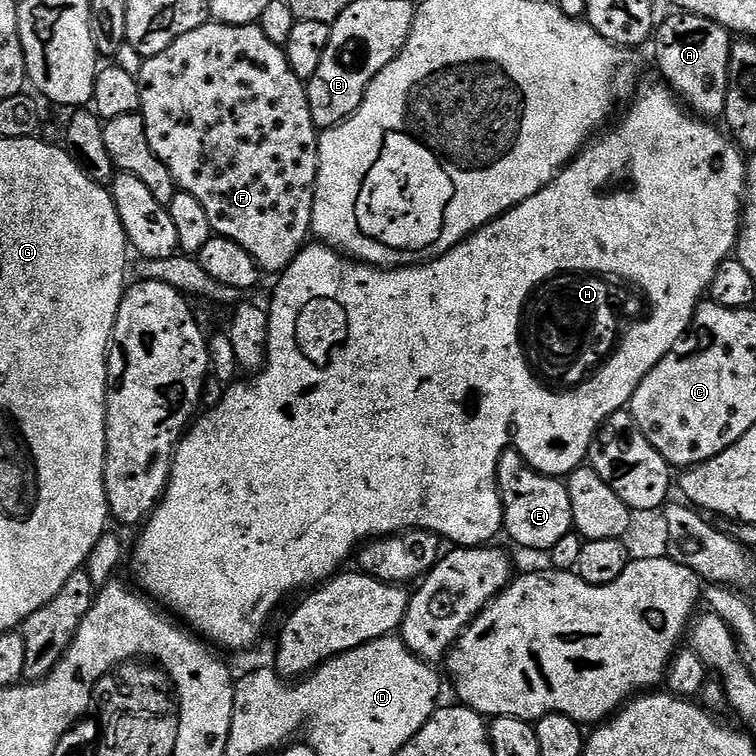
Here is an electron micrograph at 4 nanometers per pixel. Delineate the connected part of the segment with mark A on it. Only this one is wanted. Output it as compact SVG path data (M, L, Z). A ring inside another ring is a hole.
M672 10L669 13L665 20L663 17L659 21L654 32L656 64L664 75L663 83L671 88L697 117L723 117L730 54L734 43L733 33L718 26L718 22L710 22L710 18L702 18L702 14L679 10Z

